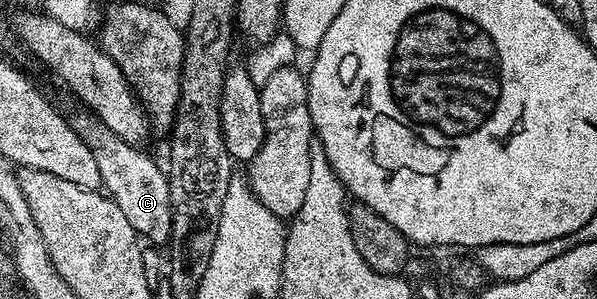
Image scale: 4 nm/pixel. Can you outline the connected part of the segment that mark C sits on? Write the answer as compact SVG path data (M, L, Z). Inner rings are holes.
M83 112L73 119L73 129L94 156L94 164L98 164L98 176L101 187L109 198L122 208L126 220L130 220L130 228L134 228L141 239L149 238L152 242L167 243L171 239L171 196L168 187L168 175L165 167L155 162L150 155L139 147L123 142L106 124L91 112Z

